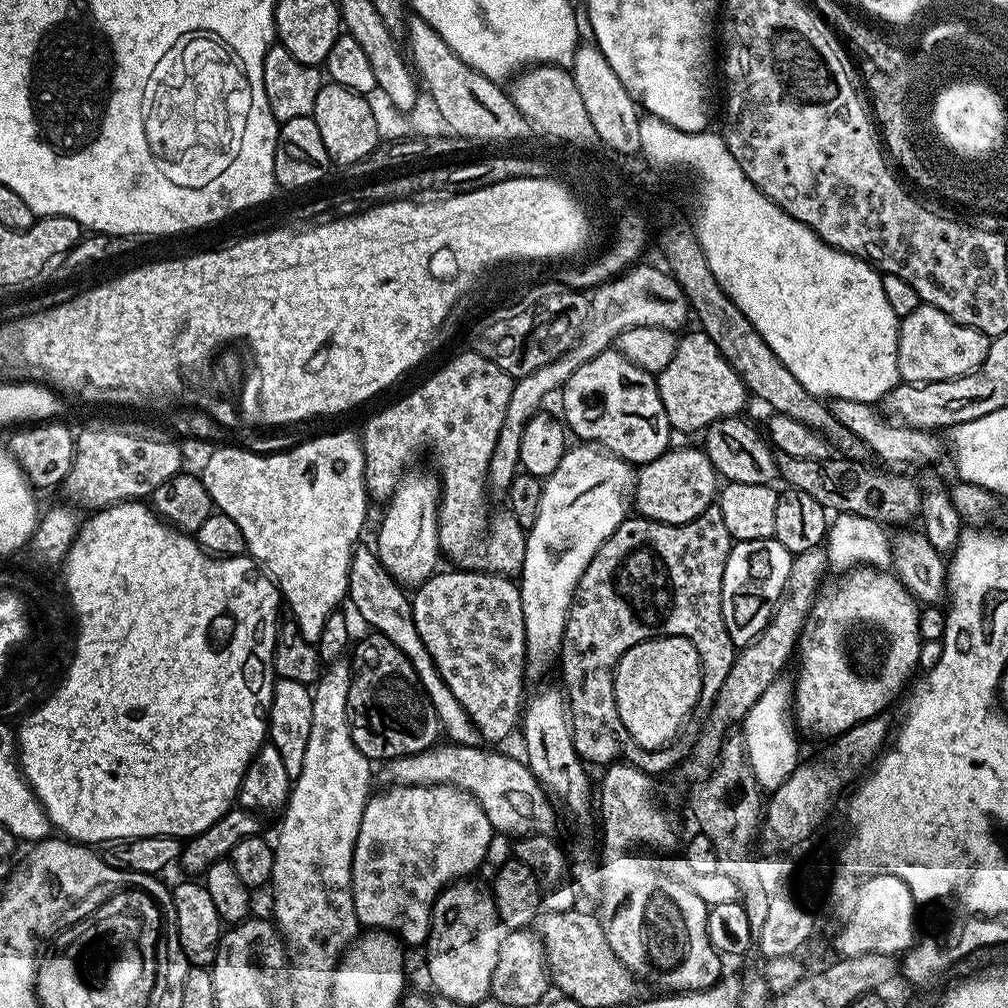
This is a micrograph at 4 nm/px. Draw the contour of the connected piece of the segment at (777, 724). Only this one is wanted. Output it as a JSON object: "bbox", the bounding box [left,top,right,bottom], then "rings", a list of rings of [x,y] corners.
{"bbox":[740,678,800,792],"rings":[[[781,678],[770,682],[766,686],[765,693],[747,711],[740,724],[742,727],[740,737],[744,743],[748,762],[759,787],[766,792],[773,792],[779,788],[800,765],[794,734],[785,721],[785,710],[791,709],[794,701],[795,681],[793,679]]]}

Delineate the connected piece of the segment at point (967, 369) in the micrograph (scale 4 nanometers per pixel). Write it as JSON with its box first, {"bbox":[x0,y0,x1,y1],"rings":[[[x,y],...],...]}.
{"bbox":[898,302,989,384],"rings":[[[921,302],[912,314],[900,321],[898,370],[901,381],[925,384],[970,374],[978,370],[978,366],[982,366],[989,343],[989,337],[984,333],[955,324],[949,316],[942,314],[942,310]]]}

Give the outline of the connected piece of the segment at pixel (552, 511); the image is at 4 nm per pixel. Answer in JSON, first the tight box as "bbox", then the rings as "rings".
{"bbox":[518,442,634,677],"rings":[[[580,442],[575,446],[577,448],[569,447],[565,451],[562,462],[558,462],[558,470],[554,470],[554,474],[550,474],[543,481],[542,506],[538,506],[538,518],[534,518],[534,526],[526,532],[526,554],[524,565],[518,573],[518,583],[526,630],[524,654],[529,677],[540,676],[551,666],[553,669],[557,663],[560,643],[568,621],[568,611],[578,582],[604,541],[624,523],[624,496],[631,497],[634,492],[634,468],[627,460],[623,460],[621,456],[613,456],[612,453],[588,442]]]}

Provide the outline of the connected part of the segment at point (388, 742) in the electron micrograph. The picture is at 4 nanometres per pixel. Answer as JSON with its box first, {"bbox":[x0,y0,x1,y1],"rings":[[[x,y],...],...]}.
{"bbox":[348,635,442,762],"rings":[[[369,635],[350,656],[352,681],[348,695],[348,725],[354,746],[373,762],[387,762],[424,752],[442,736],[434,706],[428,701],[406,654],[384,636]]]}

